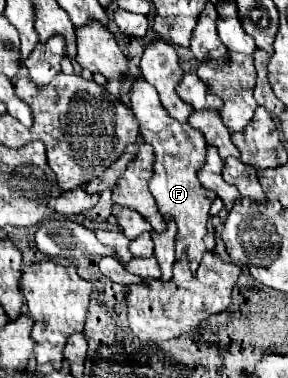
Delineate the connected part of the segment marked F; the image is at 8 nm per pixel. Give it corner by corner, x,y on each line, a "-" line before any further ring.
135,78
131,82
131,108
139,120
139,132
147,144
155,148
155,166
153,166
153,178
151,178
151,194
157,200
159,212
177,224
177,238
175,238
175,256
185,256
189,260
191,272
199,266
199,260
207,252
203,238
207,234
207,220
209,220
209,206
215,200
215,192
203,188
199,184
197,172
203,168
207,142
203,138
203,132
197,128
191,128
189,124
183,124
167,114
163,108
159,94
155,88
143,78

